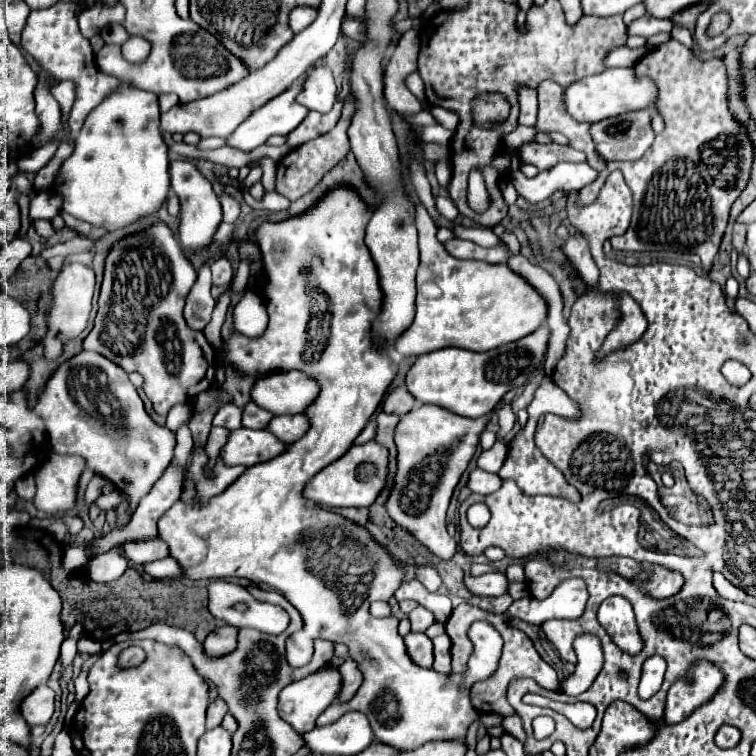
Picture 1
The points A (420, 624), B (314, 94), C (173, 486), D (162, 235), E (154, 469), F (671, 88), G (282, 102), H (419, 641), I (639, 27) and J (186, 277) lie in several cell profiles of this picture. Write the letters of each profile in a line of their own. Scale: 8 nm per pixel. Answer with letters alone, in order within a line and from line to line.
A
B
C
D J
E
F
G
H
I

